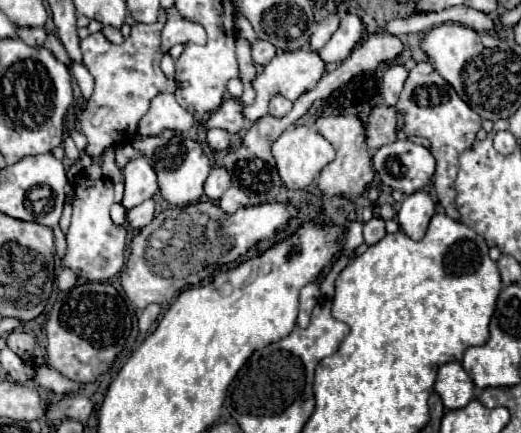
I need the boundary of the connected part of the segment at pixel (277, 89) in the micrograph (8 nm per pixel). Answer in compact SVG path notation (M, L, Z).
M294 50L294 52L282 52L278 56L274 56L270 60L270 64L264 66L264 70L258 74L258 78L254 80L254 88L256 88L256 102L252 106L244 106L244 116L248 120L256 120L260 116L264 116L268 112L268 102L272 98L272 94L282 94L288 100L296 100L300 98L304 92L312 90L316 86L316 82L322 78L322 74L326 72L326 62L312 50Z

